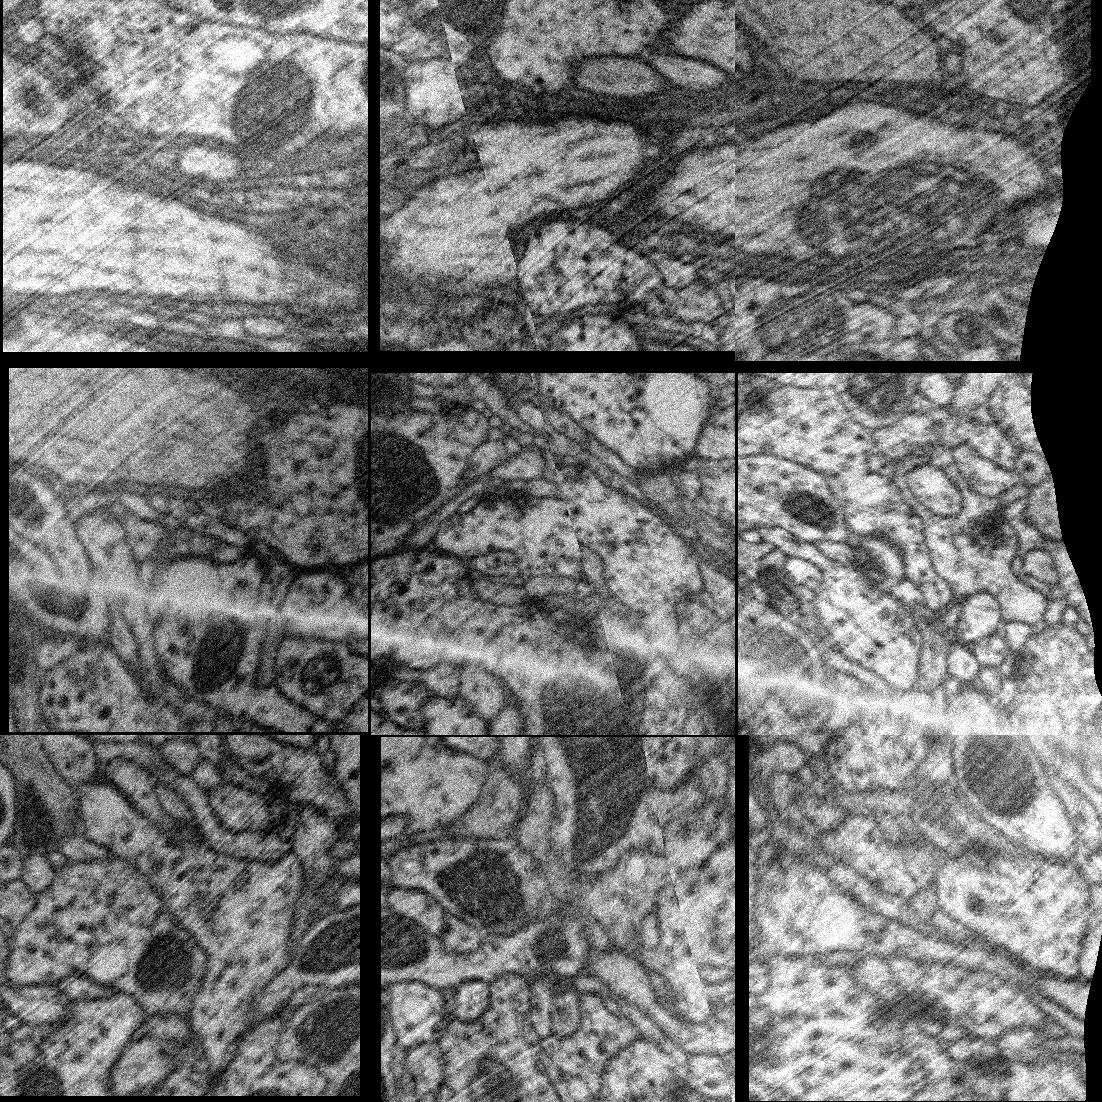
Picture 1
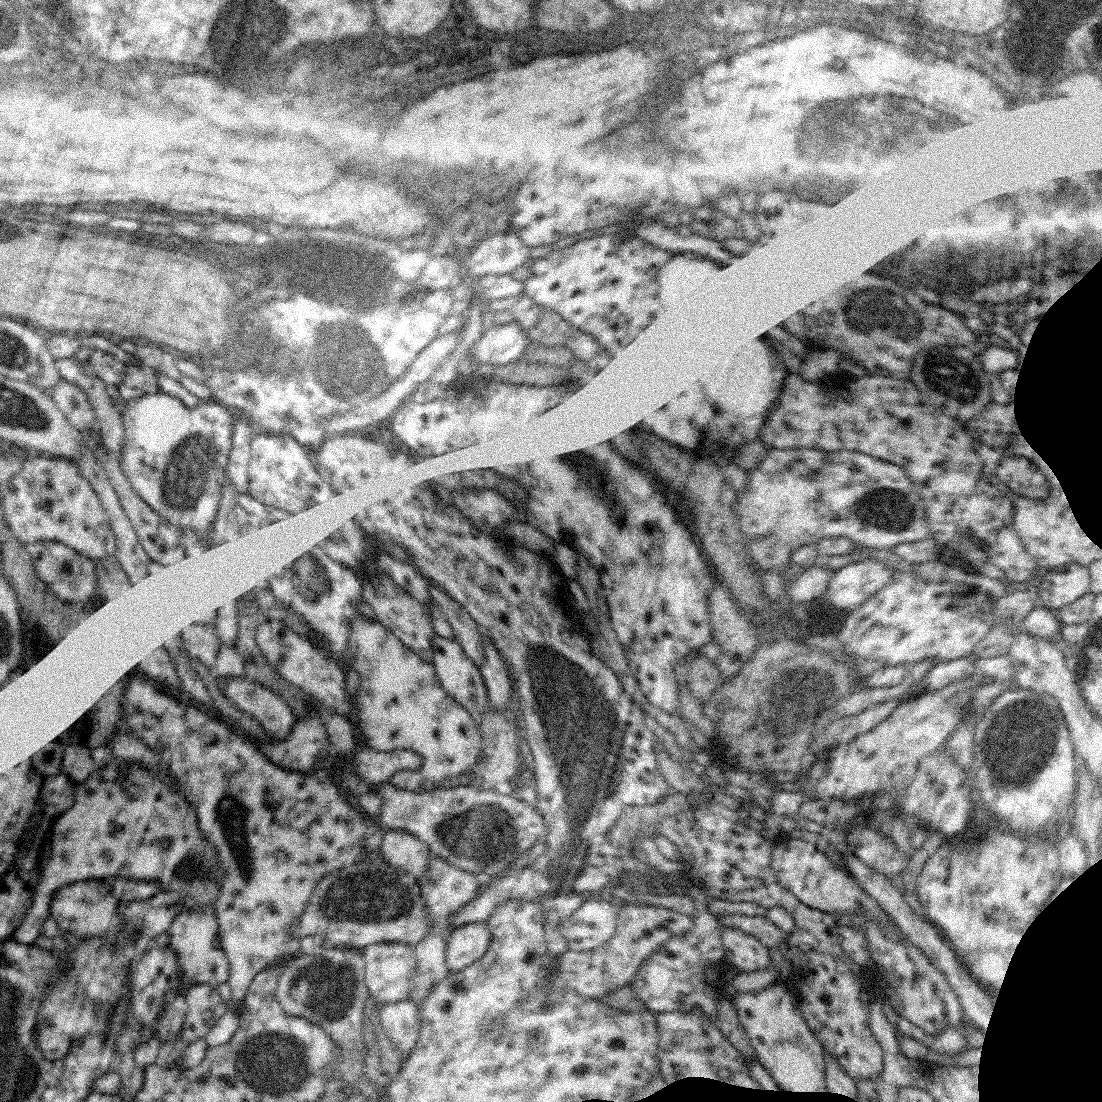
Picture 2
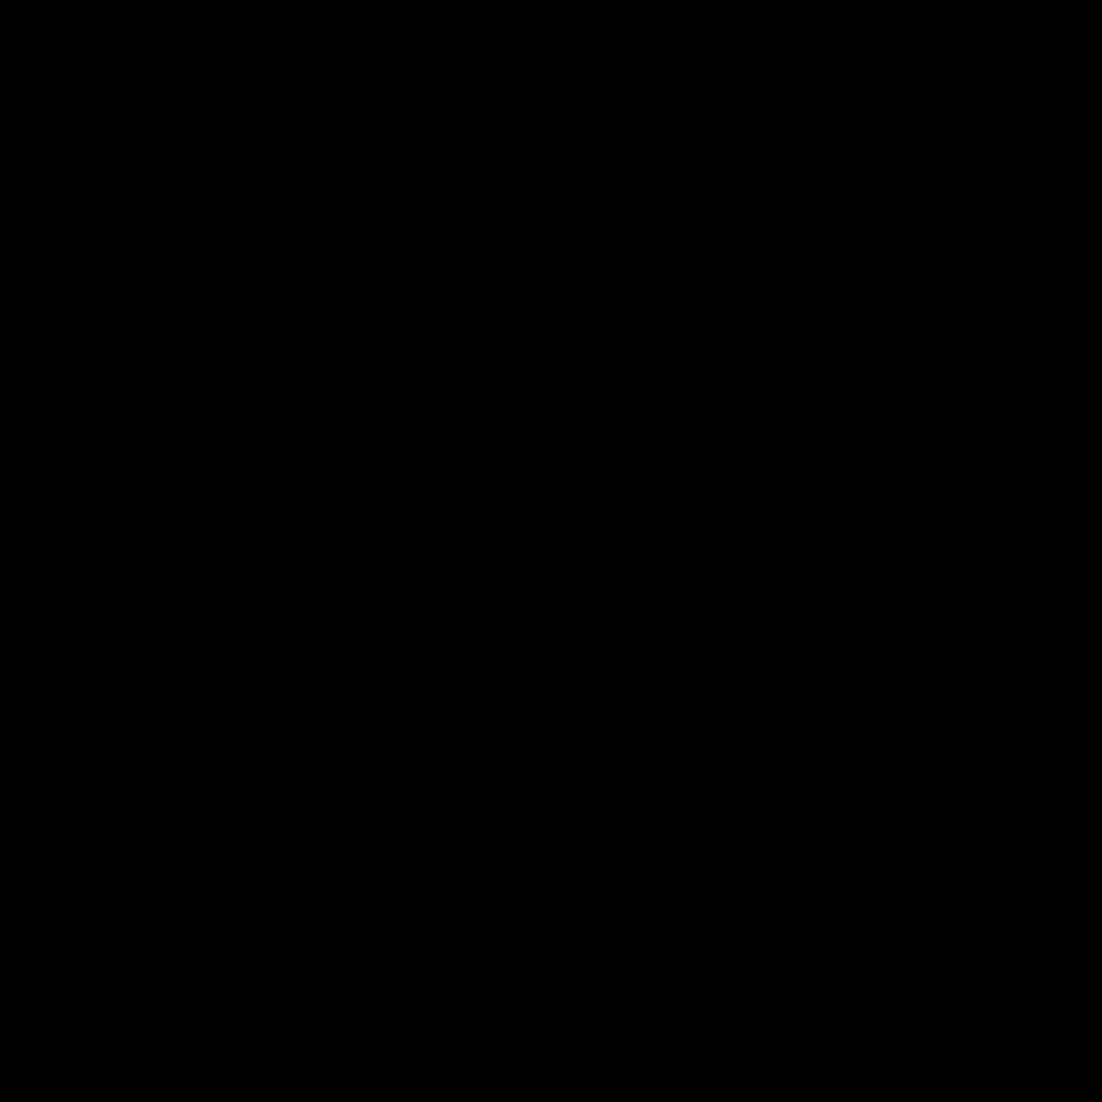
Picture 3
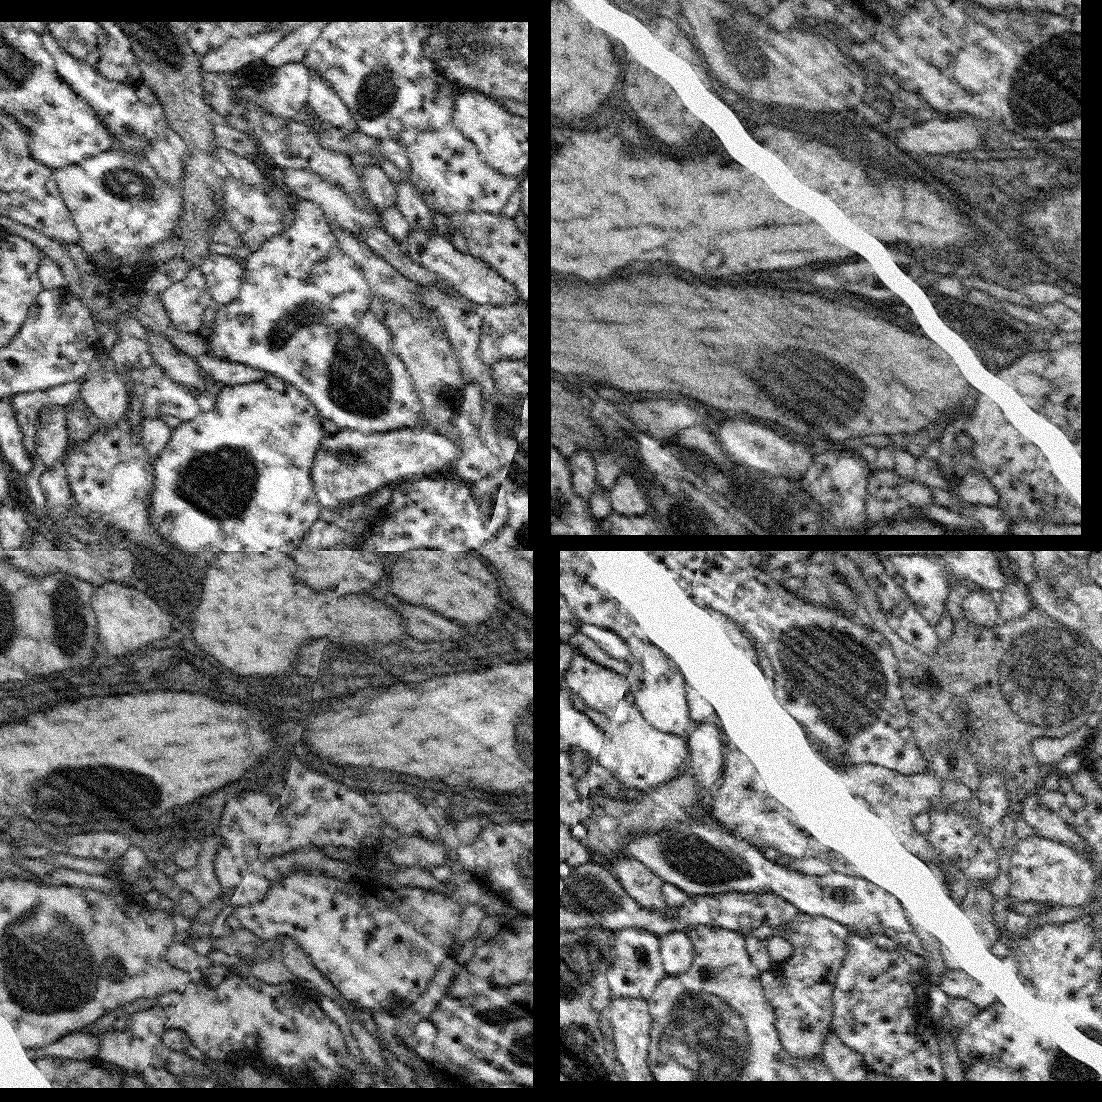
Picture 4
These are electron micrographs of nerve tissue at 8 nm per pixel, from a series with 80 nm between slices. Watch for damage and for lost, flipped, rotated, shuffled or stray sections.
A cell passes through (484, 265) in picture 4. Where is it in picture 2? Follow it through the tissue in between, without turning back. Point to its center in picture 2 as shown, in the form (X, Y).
(278, 721)

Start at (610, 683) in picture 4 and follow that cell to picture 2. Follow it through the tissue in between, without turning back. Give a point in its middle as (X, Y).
(455, 671)

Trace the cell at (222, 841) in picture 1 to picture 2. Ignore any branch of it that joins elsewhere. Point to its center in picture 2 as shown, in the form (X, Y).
(300, 750)

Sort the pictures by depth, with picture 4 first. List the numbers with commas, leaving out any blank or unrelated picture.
4, 1, 2

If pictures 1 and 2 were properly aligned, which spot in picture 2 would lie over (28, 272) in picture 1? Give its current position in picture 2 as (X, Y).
(21, 189)

